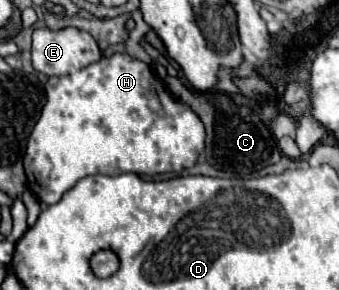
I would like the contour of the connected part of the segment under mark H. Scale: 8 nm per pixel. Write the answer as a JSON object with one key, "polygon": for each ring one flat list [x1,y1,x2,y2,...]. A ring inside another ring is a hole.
{"polygon":[[127,53,103,57,101,61,73,75,49,77,45,91,47,103,29,135,23,167,27,187,39,201,45,201,47,205,57,203,67,189,87,175,179,173,193,167,205,149,205,127,197,113,193,113,193,109,189,109,185,103,175,101,155,79,147,63,133,59]]}

